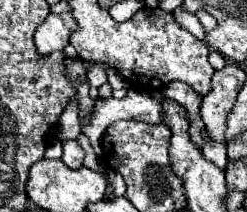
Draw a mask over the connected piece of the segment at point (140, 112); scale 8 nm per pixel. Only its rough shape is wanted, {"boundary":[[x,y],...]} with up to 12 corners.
{"boundary":[[135,89],[123,99],[93,103],[83,125],[91,147],[101,155],[105,129],[119,119],[163,123],[163,107]]}

